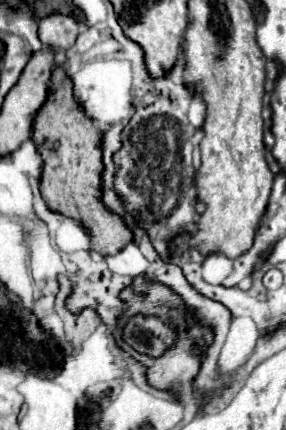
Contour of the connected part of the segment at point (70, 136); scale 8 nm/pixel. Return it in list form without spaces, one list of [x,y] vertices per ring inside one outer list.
[[[56,68],[50,76],[48,98],[34,118],[32,138],[42,156],[40,192],[46,206],[52,208],[52,212],[60,212],[72,220],[80,220],[92,240],[92,250],[100,252],[102,256],[112,256],[120,252],[128,242],[132,242],[132,234],[124,226],[122,218],[110,214],[100,202],[102,130],[96,128],[94,122],[84,116],[82,106],[74,102],[72,82],[62,68]]]

